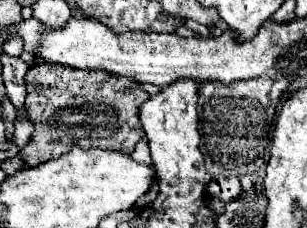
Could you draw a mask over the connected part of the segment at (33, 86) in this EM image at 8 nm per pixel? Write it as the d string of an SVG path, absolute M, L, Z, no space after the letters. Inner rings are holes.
M48 63L32 67L26 73L26 109L30 113L30 121L36 127L36 133L20 153L26 165L34 167L52 157L60 157L72 145L80 149L102 147L132 153L144 135L140 125L140 105L148 101L148 93L140 87L140 83L132 79L124 81L126 85L122 89L122 79L104 73L102 69L72 69L70 65ZM58 105L62 107L62 131L60 125L50 125L50 121L60 121ZM52 107L54 111L50 111Z

